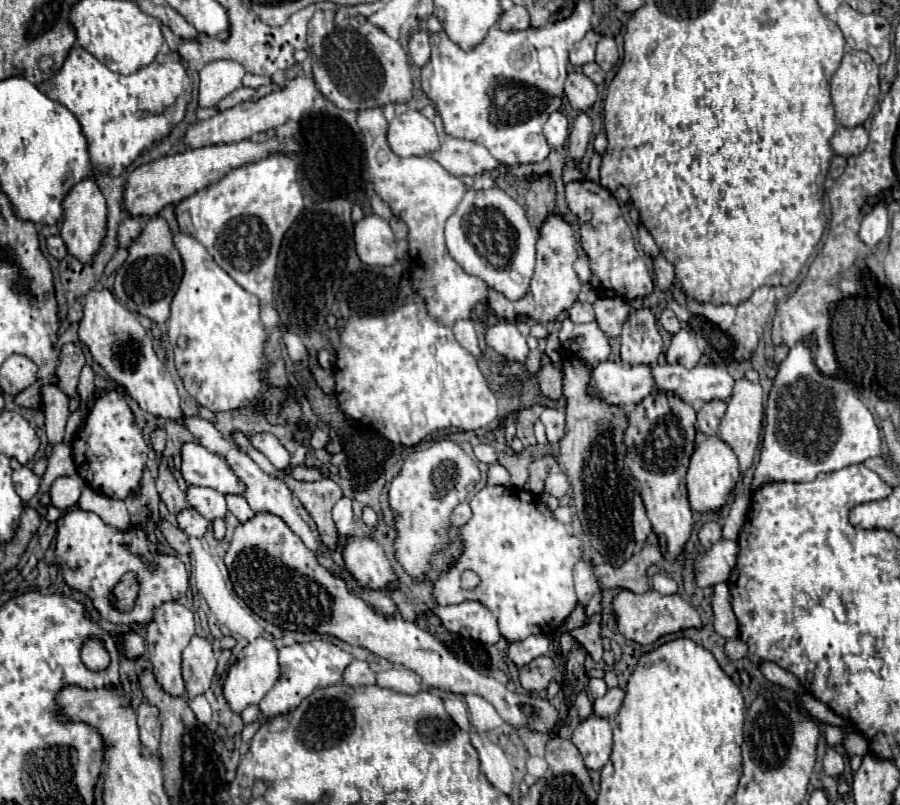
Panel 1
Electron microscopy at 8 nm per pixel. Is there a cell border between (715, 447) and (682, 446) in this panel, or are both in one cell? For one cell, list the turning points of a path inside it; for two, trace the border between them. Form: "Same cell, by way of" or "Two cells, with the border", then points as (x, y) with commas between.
Two cells, with the border (693, 511), (688, 499), (686, 475), (690, 457), (692, 457), (695, 449), (695, 434), (697, 430)

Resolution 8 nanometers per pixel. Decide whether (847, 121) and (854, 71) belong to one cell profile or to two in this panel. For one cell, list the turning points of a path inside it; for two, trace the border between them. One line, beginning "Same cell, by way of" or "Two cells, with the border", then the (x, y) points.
Same cell, by way of (858, 101)

